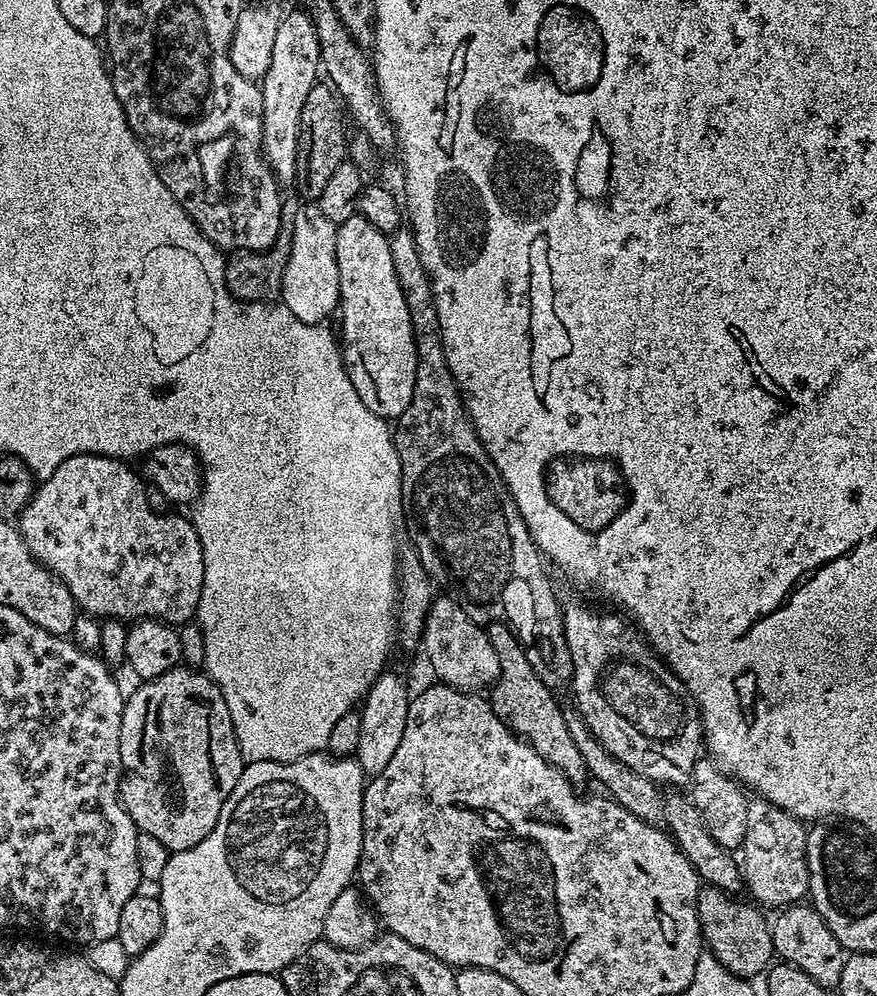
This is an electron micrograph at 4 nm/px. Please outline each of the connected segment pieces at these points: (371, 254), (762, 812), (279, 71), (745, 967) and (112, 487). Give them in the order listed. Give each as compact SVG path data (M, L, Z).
M357 214L338 225L336 253L340 283L338 340L342 345L344 368L348 371L350 382L354 382L354 390L358 390L358 398L362 398L366 410L370 410L370 414L378 414L386 421L395 421L406 410L406 406L410 406L410 398L414 398L418 358L416 335L410 322L410 306L406 306L406 298L402 294L402 286L394 270L394 258L390 256L388 236L378 231L366 217Z
M759 798L749 799L746 822L742 875L747 891L752 891L751 899L757 905L771 910L801 903L808 896L808 833L805 825L769 800Z
M295 10L281 19L278 34L274 34L274 54L270 57L270 70L266 70L260 93L262 94L262 130L260 147L269 168L276 173L281 185L291 185L296 179L296 155L300 137L302 106L306 94L318 83L321 71L320 47L314 22L303 10Z
M701 885L698 894L698 918L701 941L705 944L707 951L716 956L722 966L725 966L731 973L738 974L747 980L765 973L773 963L775 952L773 950L772 932L769 921L762 916L763 911L751 900L742 897L734 897L731 893L718 889L712 885Z
M78 454L74 458L66 458L66 462L62 462L62 466L58 466L58 470L54 470L54 474L50 474L50 478L43 481L33 491L30 502L20 511L18 531L23 536L28 549L31 550L33 558L43 568L51 570L68 587L70 594L76 600L76 607L81 613L97 618L123 620L125 622L135 622L147 618L162 620L165 624L173 626L183 626L195 617L200 601L200 591L204 585L202 582L202 574L204 573L202 542L198 542L198 534L187 515L159 516L152 509L152 504L148 501L149 489L146 487L145 481L138 475L137 469L135 472L134 469L128 467L132 466L129 466L123 460L115 460L113 456Z

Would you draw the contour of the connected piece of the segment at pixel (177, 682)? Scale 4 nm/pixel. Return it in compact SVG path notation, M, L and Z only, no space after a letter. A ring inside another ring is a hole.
M177 666L158 678L143 681L139 686L141 688L136 688L132 693L130 691L127 693L124 702L124 713L122 714L120 803L130 814L130 818L136 824L137 829L140 832L150 834L150 838L158 838L158 842L162 842L162 846L166 846L169 853L190 850L194 846L198 846L198 842L202 842L202 838L206 838L206 834L210 834L210 830L214 830L214 822L218 822L218 814L222 814L222 806L226 802L226 798L230 798L234 786L238 786L238 778L244 769L246 761L244 755L240 752L238 738L234 734L234 722L230 718L226 698L222 698L222 690L218 690L218 686L203 670Z

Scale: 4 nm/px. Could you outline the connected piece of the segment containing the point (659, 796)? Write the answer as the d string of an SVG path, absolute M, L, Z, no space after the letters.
M565 711L564 717L570 726L570 738L574 738L574 746L578 746L578 750L586 762L589 777L593 781L596 779L605 788L603 791L611 799L618 801L626 810L630 810L630 814L634 814L634 818L642 818L642 822L647 824L663 825L666 796L665 793L660 793L663 791L656 782L649 779L648 776L642 776L634 770L630 770L622 762L618 762L618 758L614 758L614 754L610 754L610 750L606 750L606 746L602 746L602 742L598 742L598 738L594 738L590 726L586 726L584 717L580 715L579 711Z

